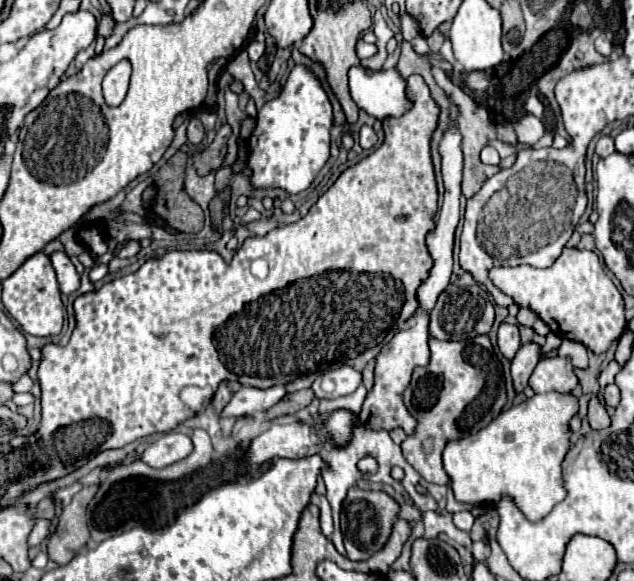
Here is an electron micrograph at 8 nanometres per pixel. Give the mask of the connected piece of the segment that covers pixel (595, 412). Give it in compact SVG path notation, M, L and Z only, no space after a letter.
M594 395L594 399L590 399L588 403L588 419L592 429L604 429L610 425L610 417L604 409L604 403L598 399L598 395Z

